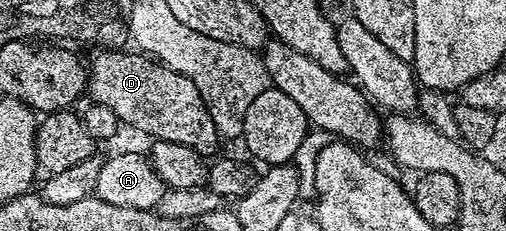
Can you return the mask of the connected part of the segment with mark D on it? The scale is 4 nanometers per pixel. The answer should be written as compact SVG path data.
M101 48L96 51L93 63L87 66L87 94L96 105L111 108L115 112L118 123L130 126L141 134L146 134L149 140L170 142L171 144L187 144L187 148L197 150L203 156L216 148L219 135L214 121L203 104L203 96L199 96L199 88L191 84L187 76L175 72L170 66L163 65L140 52L128 54L125 48Z

